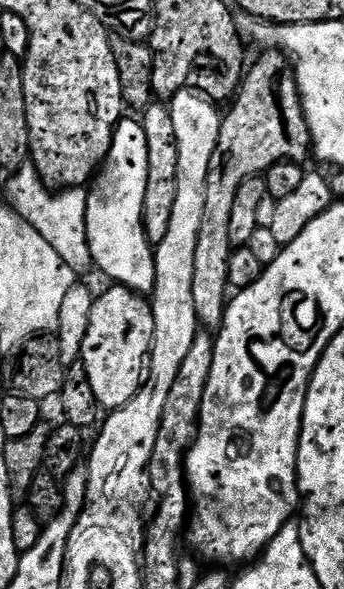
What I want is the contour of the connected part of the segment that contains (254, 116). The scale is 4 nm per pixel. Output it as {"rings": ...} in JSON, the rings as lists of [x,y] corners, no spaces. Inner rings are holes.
{"rings":[[[272,48],[256,63],[251,63],[243,83],[231,103],[232,111],[223,115],[218,144],[210,160],[210,176],[206,176],[206,216],[202,216],[202,232],[198,234],[198,252],[194,254],[194,308],[201,327],[219,328],[230,301],[230,256],[234,249],[230,240],[230,211],[238,188],[248,178],[263,175],[279,162],[307,163],[313,153],[310,128],[300,102],[296,71],[287,54]]]}

